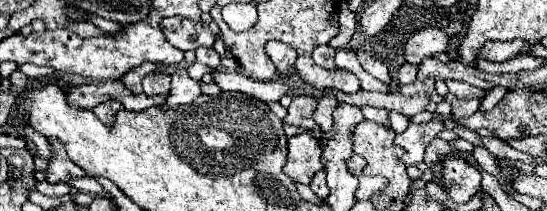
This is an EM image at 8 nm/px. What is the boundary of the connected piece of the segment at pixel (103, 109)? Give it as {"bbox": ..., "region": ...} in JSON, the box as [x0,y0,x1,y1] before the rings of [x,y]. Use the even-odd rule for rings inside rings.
{"bbox":[92,99,124,124],"region":[[[111,99],[99,104],[92,110],[97,114],[97,118],[101,118],[101,122],[105,122],[105,124],[113,124],[113,116],[115,116],[115,112],[123,109],[124,107],[119,102]]]}

